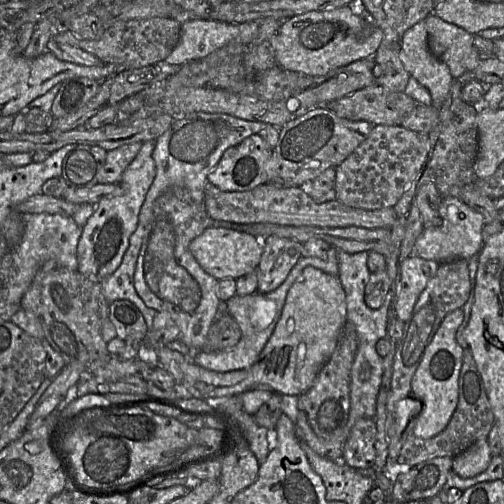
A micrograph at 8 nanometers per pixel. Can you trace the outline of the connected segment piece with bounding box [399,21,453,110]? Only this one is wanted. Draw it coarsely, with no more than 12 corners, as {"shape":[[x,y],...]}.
{"shape":[[425,21],[405,31],[399,57],[439,110],[453,77],[431,53]]}

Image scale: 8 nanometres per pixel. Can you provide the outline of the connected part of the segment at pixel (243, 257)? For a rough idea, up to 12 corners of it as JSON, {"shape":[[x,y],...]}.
{"shape":[[207,227],[189,244],[217,280],[256,270],[260,238]]}

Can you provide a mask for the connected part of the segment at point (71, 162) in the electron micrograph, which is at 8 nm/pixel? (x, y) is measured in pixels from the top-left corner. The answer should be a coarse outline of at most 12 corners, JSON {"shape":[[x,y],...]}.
{"shape":[[78,143],[63,161],[73,187],[98,182],[107,151]]}

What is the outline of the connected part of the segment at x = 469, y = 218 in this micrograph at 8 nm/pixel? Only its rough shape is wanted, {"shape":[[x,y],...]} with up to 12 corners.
{"shape":[[441,198],[440,226],[425,227],[413,253],[438,264],[483,247],[483,216]]}

